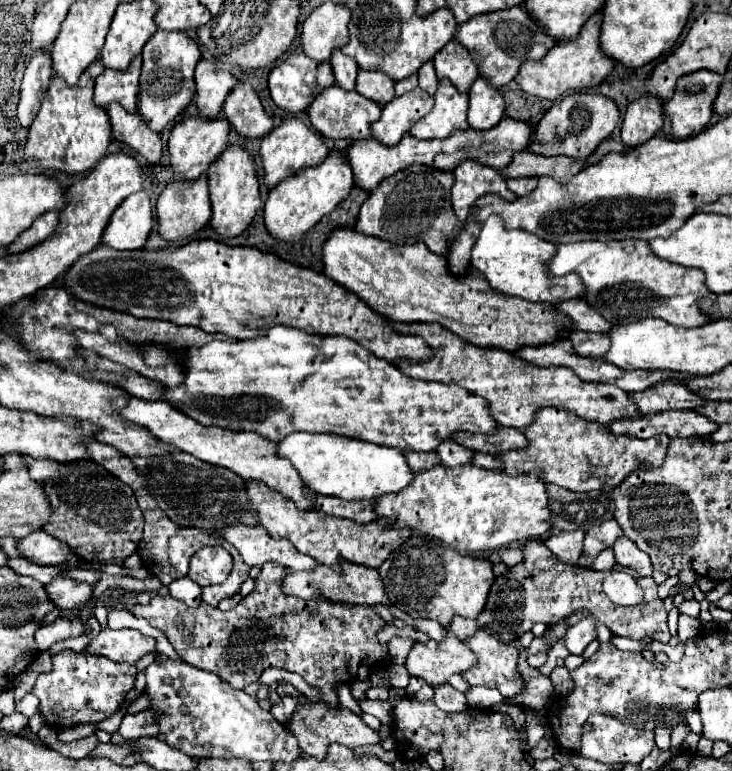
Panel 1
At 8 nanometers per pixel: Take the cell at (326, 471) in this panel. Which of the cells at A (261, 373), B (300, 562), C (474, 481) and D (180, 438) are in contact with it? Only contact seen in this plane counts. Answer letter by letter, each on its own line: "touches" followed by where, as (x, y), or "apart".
A: touches (346, 436)
B: apart
C: touches (397, 492)
D: touches (296, 469)

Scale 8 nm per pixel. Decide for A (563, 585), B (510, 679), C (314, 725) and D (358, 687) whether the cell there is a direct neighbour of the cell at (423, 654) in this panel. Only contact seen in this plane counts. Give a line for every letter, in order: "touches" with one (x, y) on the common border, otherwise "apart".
A: touches (455, 636)
B: touches (474, 654)
C: apart
D: apart

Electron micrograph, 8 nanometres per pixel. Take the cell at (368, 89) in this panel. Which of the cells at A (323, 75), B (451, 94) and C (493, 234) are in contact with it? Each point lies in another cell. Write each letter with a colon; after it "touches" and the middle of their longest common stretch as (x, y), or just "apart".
A: apart
B: apart
C: apart

